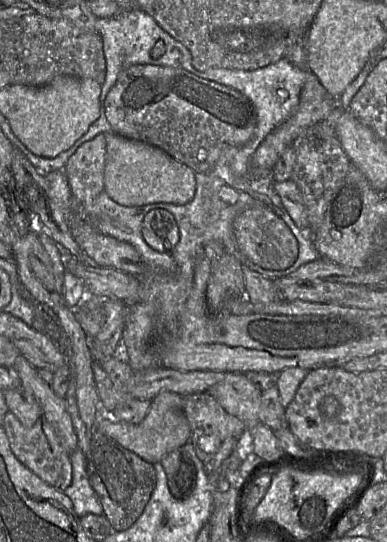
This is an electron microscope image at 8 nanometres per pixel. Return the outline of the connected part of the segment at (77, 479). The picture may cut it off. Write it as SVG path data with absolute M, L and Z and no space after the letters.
M79 447L71 454L71 462L72 480L70 485L63 492L71 500L75 513L79 518L87 514L103 514L103 506L89 480L86 456Z

